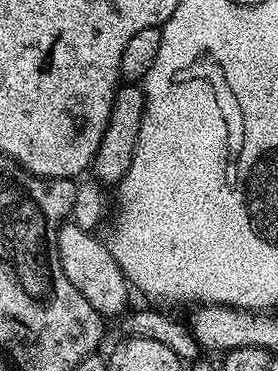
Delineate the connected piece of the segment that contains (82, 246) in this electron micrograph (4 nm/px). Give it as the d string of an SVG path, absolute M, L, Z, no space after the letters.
M64 223L59 228L57 255L61 259L61 271L65 271L69 283L73 283L73 287L77 287L81 295L85 295L89 307L98 311L100 317L110 319L117 316L118 318L126 314L129 309L127 305L129 282L121 267L117 267L117 259L113 259L106 244L102 240L98 241L95 236L92 230L83 229L74 223Z

